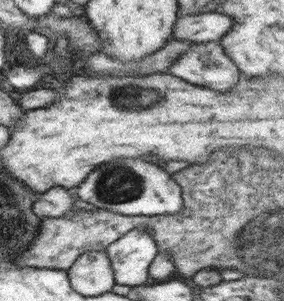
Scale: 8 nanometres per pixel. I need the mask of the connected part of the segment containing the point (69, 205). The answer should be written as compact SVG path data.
M54 187L41 193L40 198L33 204L36 216L42 218L60 218L76 208L74 205L75 189Z

